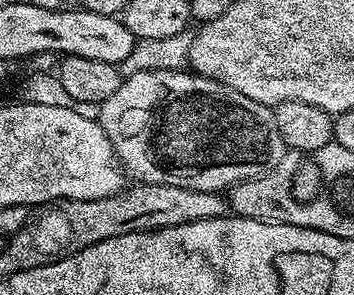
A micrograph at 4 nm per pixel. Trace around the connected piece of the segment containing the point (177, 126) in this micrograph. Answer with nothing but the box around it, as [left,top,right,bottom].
[97,70,285,193]

